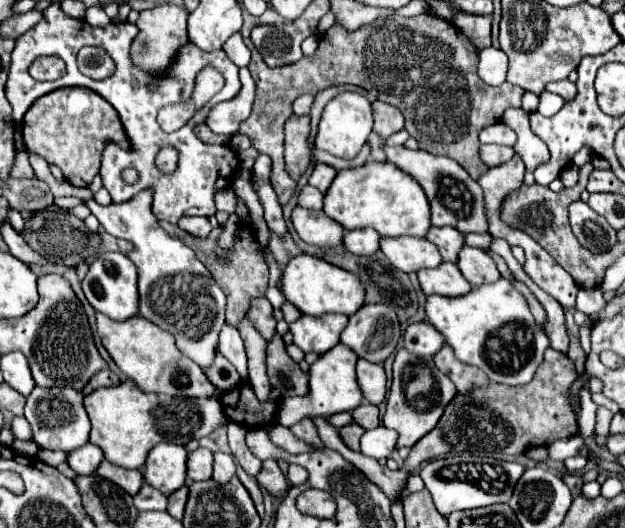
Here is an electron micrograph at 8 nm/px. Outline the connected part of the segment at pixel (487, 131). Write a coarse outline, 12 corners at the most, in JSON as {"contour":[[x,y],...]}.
{"contour":[[502,121],[480,131],[480,143],[510,145],[516,133]]}

